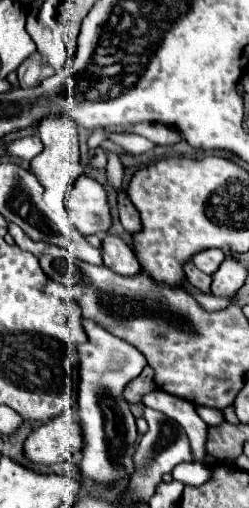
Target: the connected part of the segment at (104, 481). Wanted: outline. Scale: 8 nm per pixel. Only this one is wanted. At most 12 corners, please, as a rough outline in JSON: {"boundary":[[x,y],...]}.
{"boundary":[[84,319],[80,475],[132,475],[136,423],[122,389],[145,357]]}

